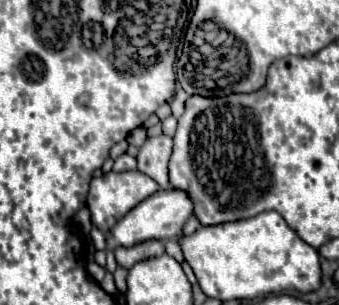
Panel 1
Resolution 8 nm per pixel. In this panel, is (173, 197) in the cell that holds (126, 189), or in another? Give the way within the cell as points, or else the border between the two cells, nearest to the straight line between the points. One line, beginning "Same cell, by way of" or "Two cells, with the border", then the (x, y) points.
Two cells, with the border (107, 235), (116, 226), (118, 220), (124, 218), (132, 208), (135, 208), (140, 202), (143, 202), (160, 189)

